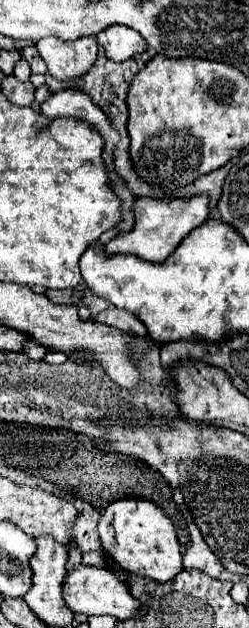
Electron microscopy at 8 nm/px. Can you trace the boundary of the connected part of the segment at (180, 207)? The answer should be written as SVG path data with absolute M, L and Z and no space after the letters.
M195 195L189 199L155 199L155 197L141 197L135 203L135 229L127 235L117 235L113 241L105 245L107 253L131 253L145 261L161 263L165 261L187 237L195 227L199 227L203 221L209 219L209 197L207 195Z

